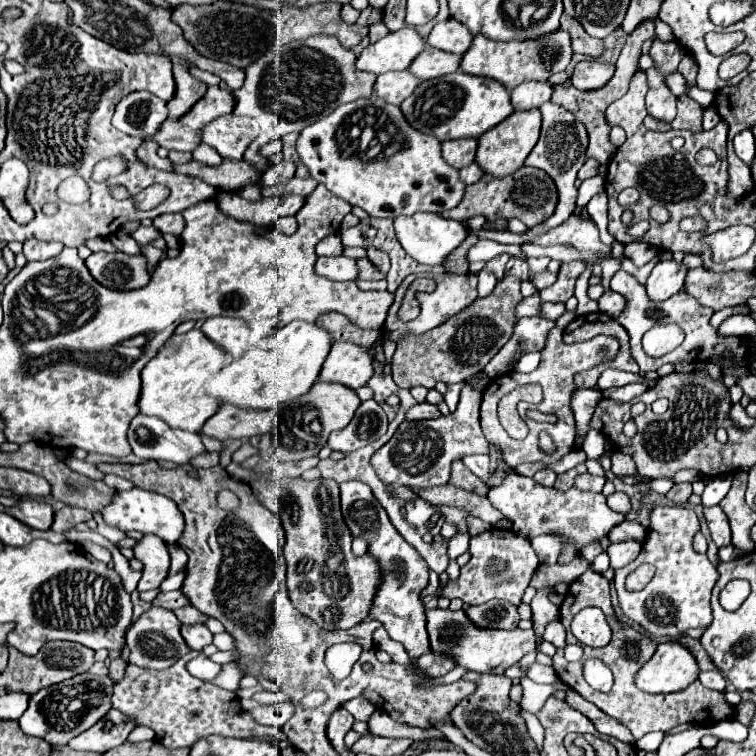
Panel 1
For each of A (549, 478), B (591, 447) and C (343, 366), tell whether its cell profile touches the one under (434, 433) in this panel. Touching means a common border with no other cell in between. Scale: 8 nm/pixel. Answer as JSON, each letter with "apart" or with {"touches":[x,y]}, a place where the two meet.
{"A":"apart","B":"apart","C":"apart"}

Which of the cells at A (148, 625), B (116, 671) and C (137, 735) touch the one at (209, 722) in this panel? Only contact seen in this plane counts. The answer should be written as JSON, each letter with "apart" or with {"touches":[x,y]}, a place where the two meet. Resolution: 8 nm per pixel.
{"A":{"touches":[157,669]},"B":{"touches":[124,675]},"C":{"touches":[148,727]}}

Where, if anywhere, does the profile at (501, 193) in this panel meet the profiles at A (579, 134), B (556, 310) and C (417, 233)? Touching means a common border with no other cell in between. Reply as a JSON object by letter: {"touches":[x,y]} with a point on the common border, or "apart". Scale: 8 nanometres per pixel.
{"A":{"touches":[556,189]},"B":"apart","C":{"touches":[452,218]}}

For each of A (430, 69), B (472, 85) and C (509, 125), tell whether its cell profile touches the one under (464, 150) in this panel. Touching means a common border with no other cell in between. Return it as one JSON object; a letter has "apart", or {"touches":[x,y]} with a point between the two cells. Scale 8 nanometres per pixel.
{"A":"apart","B":{"touches":[459,138]},"C":{"touches":[476,149]}}

